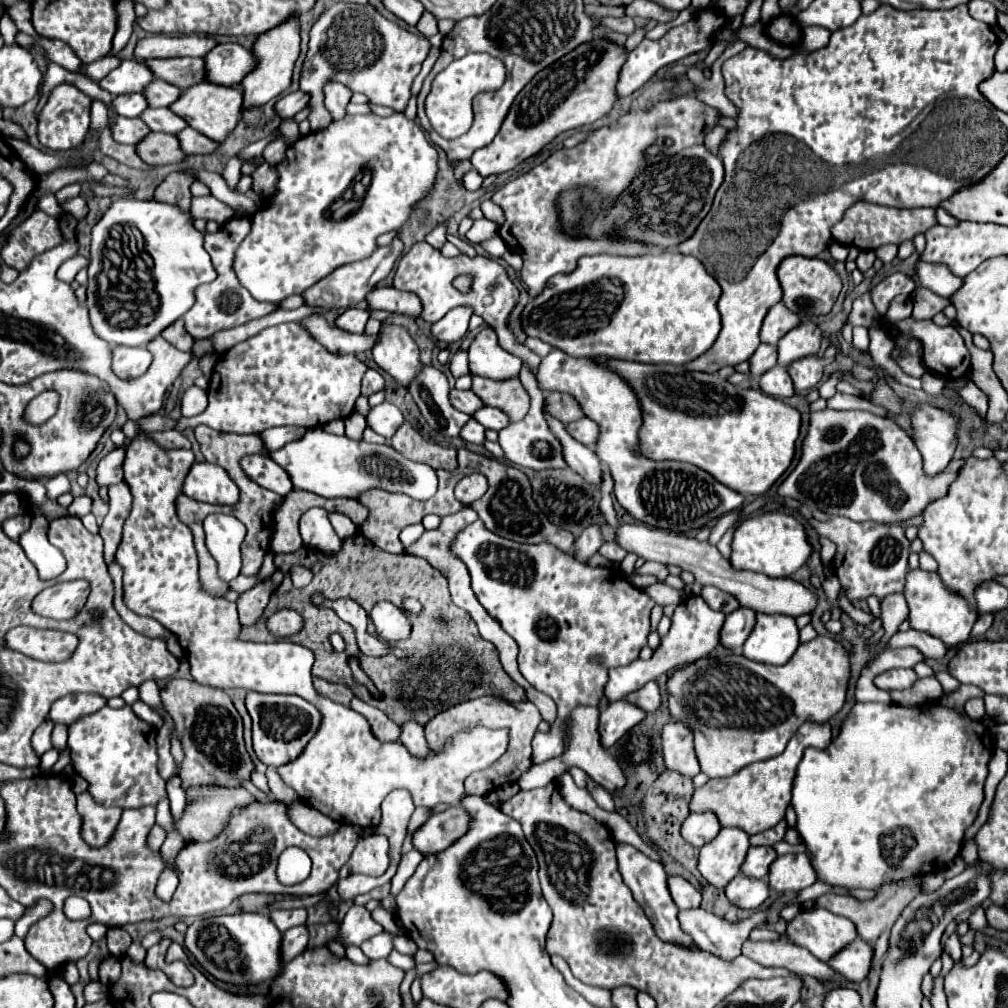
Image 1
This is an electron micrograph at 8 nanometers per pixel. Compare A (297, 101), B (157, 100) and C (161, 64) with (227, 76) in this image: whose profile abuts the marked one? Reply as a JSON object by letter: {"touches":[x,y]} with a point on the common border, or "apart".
{"A":"apart","B":"apart","C":{"touches":[204,68]}}

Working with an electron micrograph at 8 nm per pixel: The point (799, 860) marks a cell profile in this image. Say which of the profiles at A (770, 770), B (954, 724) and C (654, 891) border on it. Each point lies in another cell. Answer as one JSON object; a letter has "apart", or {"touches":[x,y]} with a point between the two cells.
{"A":"apart","B":{"touches":[813,869]},"C":"apart"}

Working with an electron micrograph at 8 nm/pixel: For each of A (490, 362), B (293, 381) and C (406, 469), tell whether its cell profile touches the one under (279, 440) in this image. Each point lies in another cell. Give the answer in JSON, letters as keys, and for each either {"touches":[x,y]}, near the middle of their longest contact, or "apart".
{"A":"apart","B":{"touches":[282,425]},"C":{"touches":[289,442]}}

